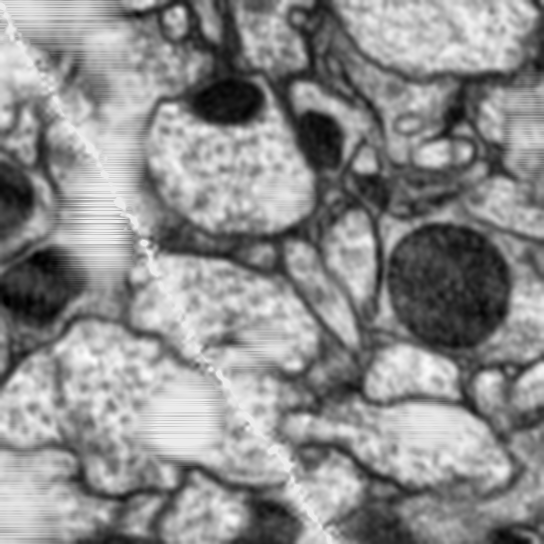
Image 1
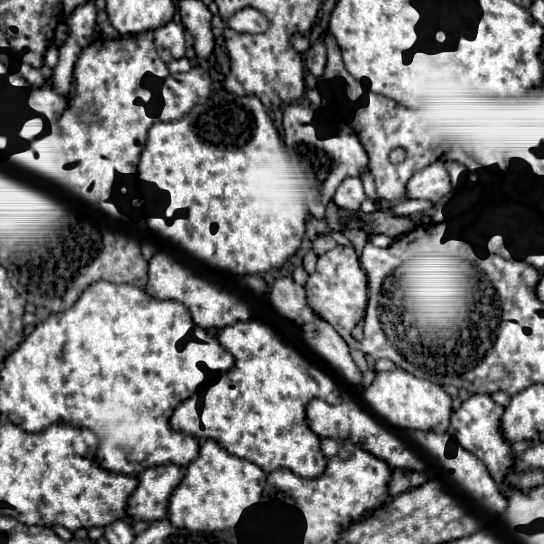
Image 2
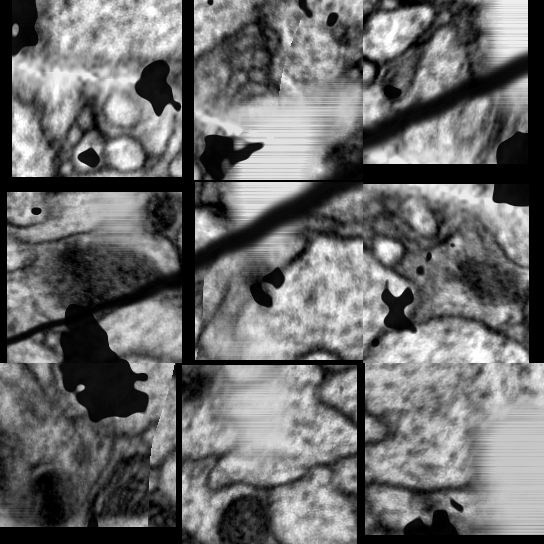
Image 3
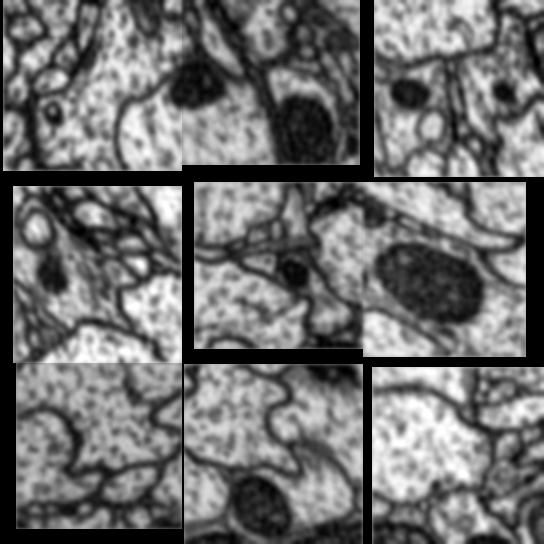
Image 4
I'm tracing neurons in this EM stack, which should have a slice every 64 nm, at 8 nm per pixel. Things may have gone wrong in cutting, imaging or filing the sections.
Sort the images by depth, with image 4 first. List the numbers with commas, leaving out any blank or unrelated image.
4, 3, 1, 2

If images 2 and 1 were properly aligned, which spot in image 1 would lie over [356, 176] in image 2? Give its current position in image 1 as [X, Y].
[371, 143]

